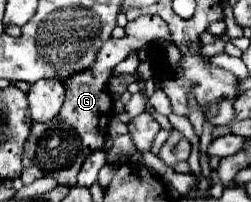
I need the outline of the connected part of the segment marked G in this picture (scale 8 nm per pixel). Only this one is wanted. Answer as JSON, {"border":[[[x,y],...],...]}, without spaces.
{"border":[[[140,16],[132,22],[128,22],[126,28],[126,38],[116,40],[110,38],[96,54],[96,64],[90,70],[84,70],[80,74],[72,74],[64,82],[66,88],[66,98],[62,104],[62,110],[56,118],[52,118],[46,124],[34,124],[28,136],[28,142],[24,144],[24,154],[22,154],[22,182],[30,184],[36,178],[42,176],[54,176],[60,184],[64,186],[74,186],[76,176],[80,172],[80,166],[84,158],[92,152],[104,146],[106,140],[106,128],[112,118],[112,98],[108,94],[106,82],[110,78],[112,68],[122,62],[130,50],[140,50],[142,46],[150,44],[154,38],[166,38],[168,40],[168,24],[162,18],[156,16]]]}

